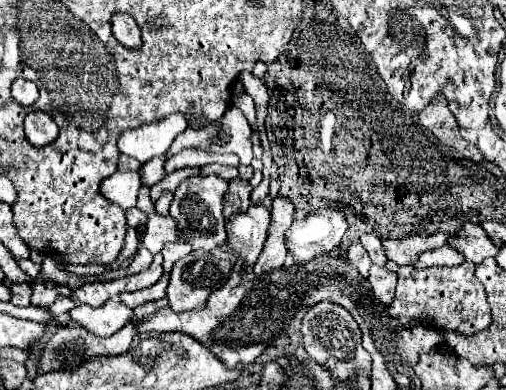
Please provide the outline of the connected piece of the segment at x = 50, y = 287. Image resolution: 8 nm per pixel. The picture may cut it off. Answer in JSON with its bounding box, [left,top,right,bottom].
[31,281,71,307]

